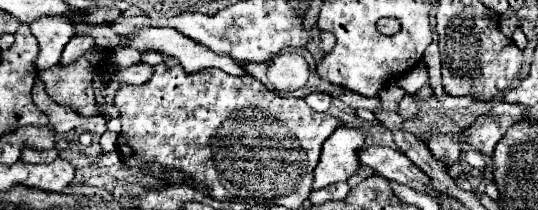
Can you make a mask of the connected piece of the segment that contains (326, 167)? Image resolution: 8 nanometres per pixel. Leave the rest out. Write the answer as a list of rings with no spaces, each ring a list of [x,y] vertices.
[[[338,128],[322,146],[320,162],[314,168],[312,190],[346,182],[360,168],[358,150],[364,146],[364,132],[358,128]]]

